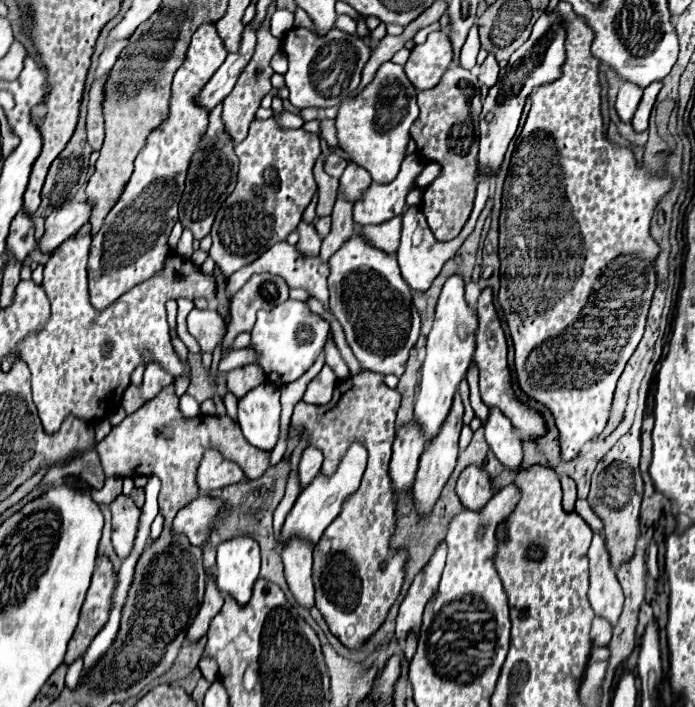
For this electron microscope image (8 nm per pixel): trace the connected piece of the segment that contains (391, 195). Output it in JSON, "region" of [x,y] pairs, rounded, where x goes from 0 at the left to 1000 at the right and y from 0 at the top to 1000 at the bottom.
{"region":[[[593,216],[578,228],[576,245],[564,259],[535,259],[529,270],[509,287],[509,315],[544,318],[581,301],[584,276],[596,264],[596,256],[607,239],[610,231],[599,216]]]}

